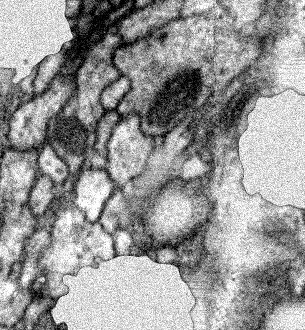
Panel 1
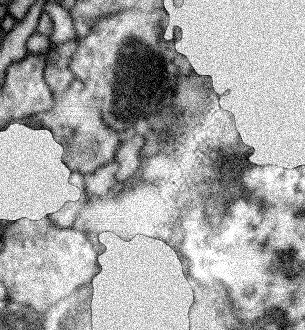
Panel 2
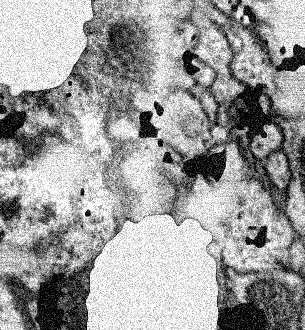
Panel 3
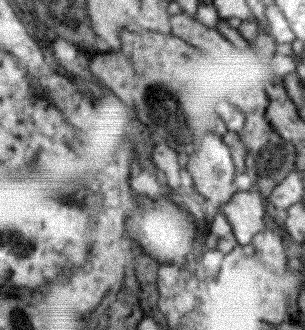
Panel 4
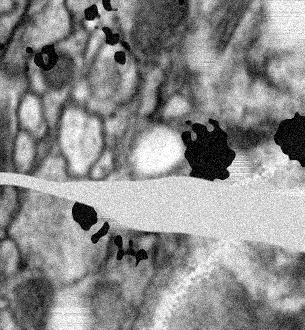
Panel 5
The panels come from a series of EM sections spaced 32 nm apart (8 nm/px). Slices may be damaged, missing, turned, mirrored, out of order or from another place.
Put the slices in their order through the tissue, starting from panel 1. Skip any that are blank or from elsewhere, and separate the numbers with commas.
1, 4, 3, 5, 2

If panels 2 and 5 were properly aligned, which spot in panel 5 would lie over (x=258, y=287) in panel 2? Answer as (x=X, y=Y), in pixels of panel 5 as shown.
(x=271, y=298)

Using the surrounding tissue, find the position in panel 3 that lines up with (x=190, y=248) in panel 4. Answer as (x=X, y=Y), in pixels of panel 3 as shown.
(x=172, y=206)

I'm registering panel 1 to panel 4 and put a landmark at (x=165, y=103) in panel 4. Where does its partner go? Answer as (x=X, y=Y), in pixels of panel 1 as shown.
(x=179, y=85)

